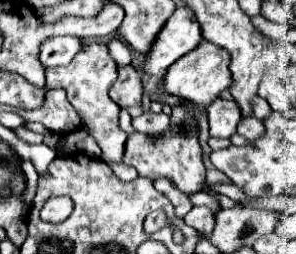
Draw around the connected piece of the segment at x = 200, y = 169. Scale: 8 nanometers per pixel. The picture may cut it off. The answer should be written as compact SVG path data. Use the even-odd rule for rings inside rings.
M171 129L159 137L149 137L145 133L135 131L133 135L127 137L123 163L135 167L141 177L149 177L149 179L167 177L167 179L171 179L173 185L185 195L197 193L205 187L203 155L201 155L201 145L199 145L199 133L195 133L195 131Z

